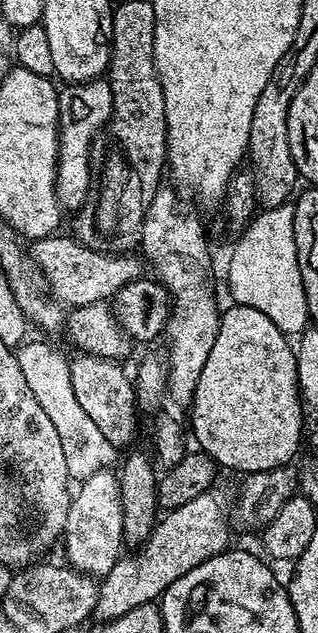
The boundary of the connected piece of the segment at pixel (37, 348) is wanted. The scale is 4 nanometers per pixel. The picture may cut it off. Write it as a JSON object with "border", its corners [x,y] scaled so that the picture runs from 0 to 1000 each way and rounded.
{"border":[[[126,537],[85,539],[53,548],[50,564],[107,629],[154,656],[157,667],[179,676],[192,694],[195,717],[204,719],[211,746],[223,757],[255,760],[308,742],[299,730],[321,730],[358,717],[352,701],[308,681],[308,673],[274,659],[245,637],[220,602],[220,588],[208,562],[195,562],[170,548]]]}

